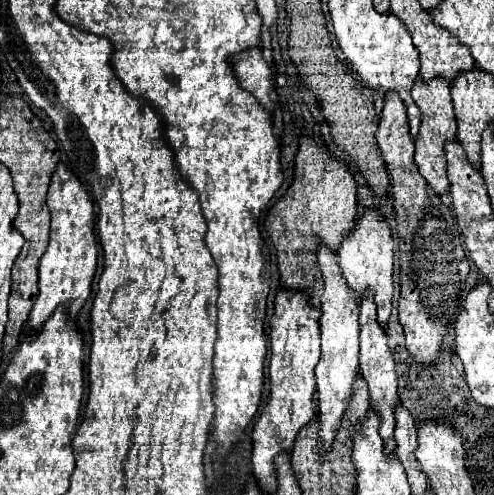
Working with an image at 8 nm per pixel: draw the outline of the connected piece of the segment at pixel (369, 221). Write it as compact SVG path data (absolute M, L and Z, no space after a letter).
M376 207L368 209L366 213L360 215L360 221L356 223L354 231L344 239L342 247L338 249L338 259L340 259L340 269L342 275L346 279L346 283L352 287L352 291L356 291L356 299L362 301L362 297L366 297L364 293L370 289L374 295L374 303L378 307L378 323L380 327L386 331L388 329L388 317L390 317L390 309L392 309L392 269L394 269L394 251L392 251L392 235L390 229L386 225L386 221L382 219L382 215L378 213Z

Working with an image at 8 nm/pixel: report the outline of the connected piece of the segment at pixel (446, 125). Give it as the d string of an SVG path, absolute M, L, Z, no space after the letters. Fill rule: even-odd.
M418 79L412 87L412 99L418 105L422 113L422 125L416 137L416 155L414 161L418 165L420 175L426 179L430 189L436 195L444 195L448 191L448 179L446 179L446 153L444 145L456 139L456 119L450 99L450 85L446 81L422 81Z

